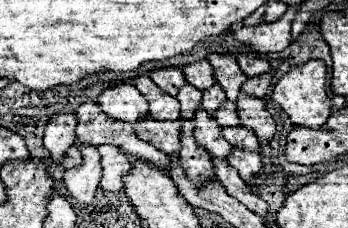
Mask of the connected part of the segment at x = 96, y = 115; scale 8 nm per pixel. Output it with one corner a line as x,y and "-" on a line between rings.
84,102
78,110
76,110
76,118
78,118
78,126
76,126
76,138
82,142
82,144
88,144
88,146
100,146
100,144
112,144
112,146
118,146
122,150
126,150
128,156
136,158
136,160
142,160
146,164
152,164
156,168
162,168
162,170
170,170
172,168
172,160
156,150
152,144
140,140
134,132
134,128
128,124
128,122
120,122
120,120
112,120
110,116
106,116
102,112
102,108
96,104
96,102

